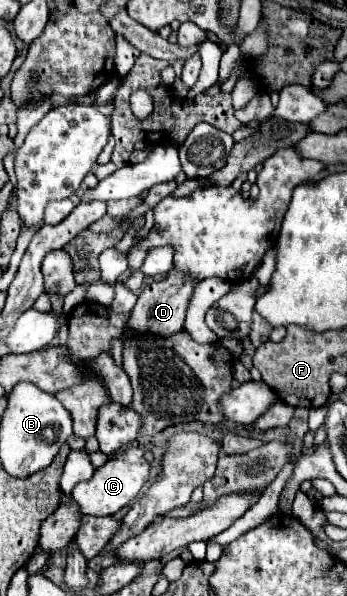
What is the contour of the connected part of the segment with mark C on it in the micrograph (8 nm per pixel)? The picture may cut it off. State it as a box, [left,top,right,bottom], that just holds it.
[72,446,150,516]

